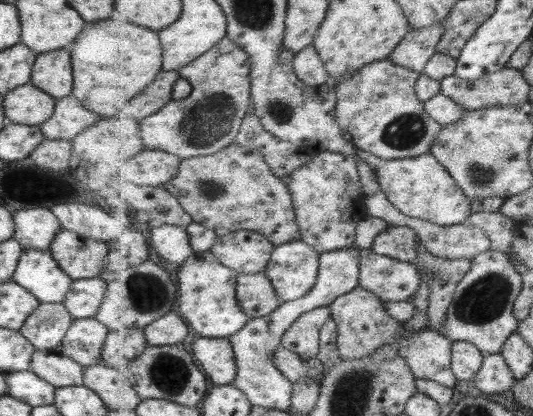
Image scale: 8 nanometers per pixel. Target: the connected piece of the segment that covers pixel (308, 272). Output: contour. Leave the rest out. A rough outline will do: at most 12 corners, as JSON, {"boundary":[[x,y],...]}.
{"boundary":[[276,245],[264,271],[283,302],[309,294],[320,253]]}

